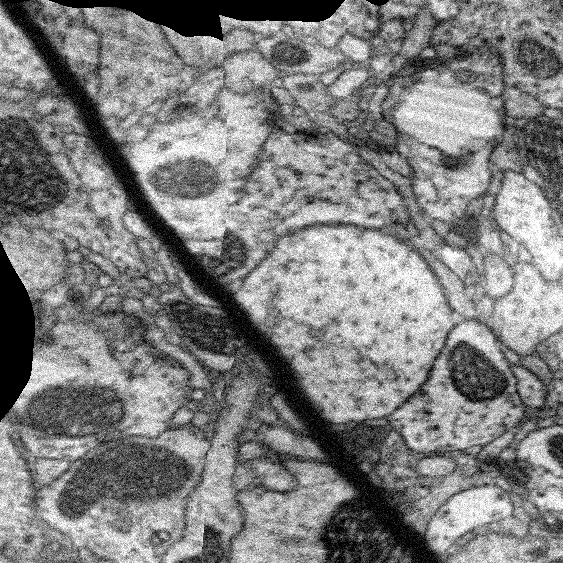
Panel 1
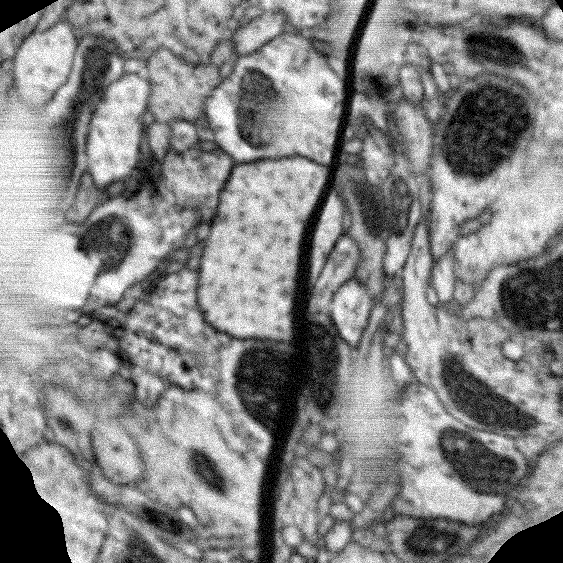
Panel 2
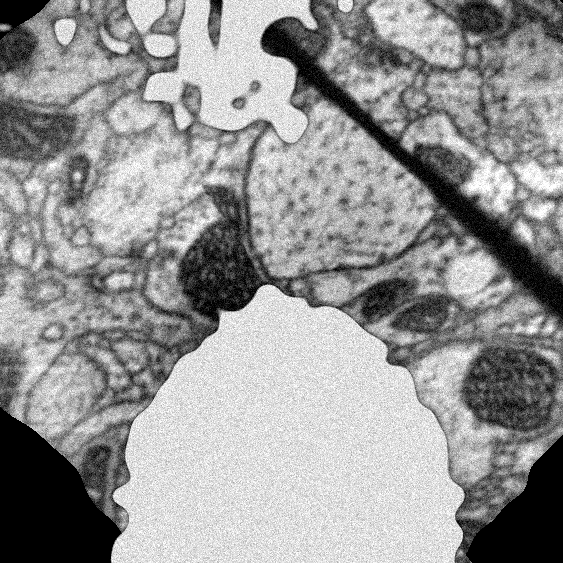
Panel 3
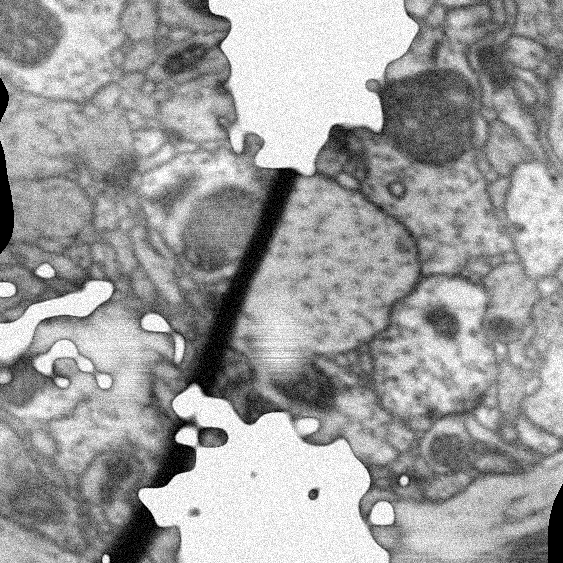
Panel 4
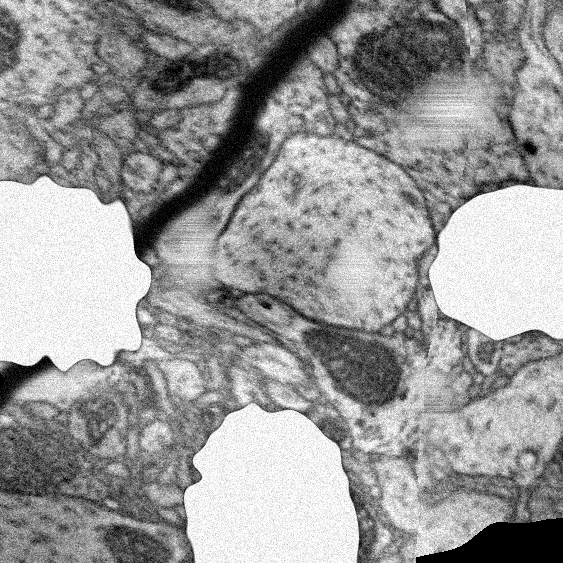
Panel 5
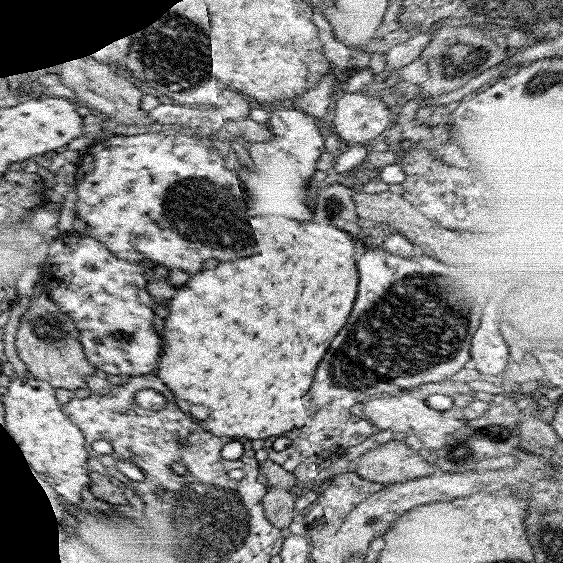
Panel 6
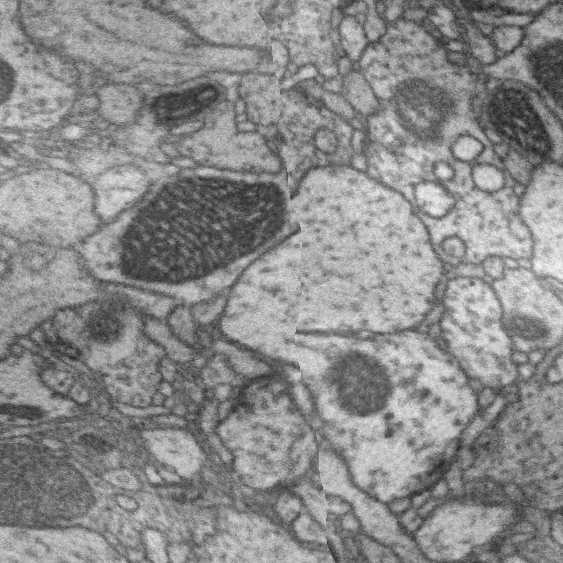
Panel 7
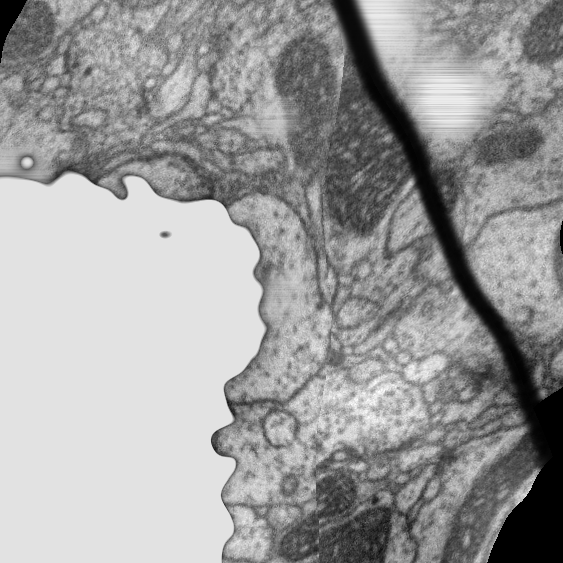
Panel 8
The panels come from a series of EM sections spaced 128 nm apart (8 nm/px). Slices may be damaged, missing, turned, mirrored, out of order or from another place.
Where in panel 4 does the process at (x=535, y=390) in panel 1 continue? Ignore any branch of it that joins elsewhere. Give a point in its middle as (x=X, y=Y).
(x=537, y=438)

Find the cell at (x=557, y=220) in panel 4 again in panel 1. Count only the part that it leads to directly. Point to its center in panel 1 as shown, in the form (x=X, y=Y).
(x=520, y=206)

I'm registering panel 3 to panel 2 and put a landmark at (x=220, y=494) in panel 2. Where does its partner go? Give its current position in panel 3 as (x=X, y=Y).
(x=124, y=196)

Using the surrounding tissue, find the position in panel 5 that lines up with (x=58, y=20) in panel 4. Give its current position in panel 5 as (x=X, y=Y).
(x=13, y=15)

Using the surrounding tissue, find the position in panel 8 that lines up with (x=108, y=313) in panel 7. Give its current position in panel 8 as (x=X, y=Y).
(x=312, y=81)

